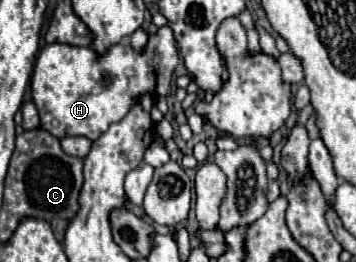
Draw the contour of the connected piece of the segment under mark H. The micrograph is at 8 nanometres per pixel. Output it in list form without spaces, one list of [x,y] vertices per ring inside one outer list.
[[[162,26],[158,34],[148,38],[144,52],[136,52],[128,44],[118,44],[112,46],[106,56],[98,56],[92,48],[46,44],[38,54],[30,82],[42,128],[56,138],[98,138],[112,122],[122,120],[132,100],[138,100],[144,92],[166,96],[178,60],[174,34],[168,26]]]

